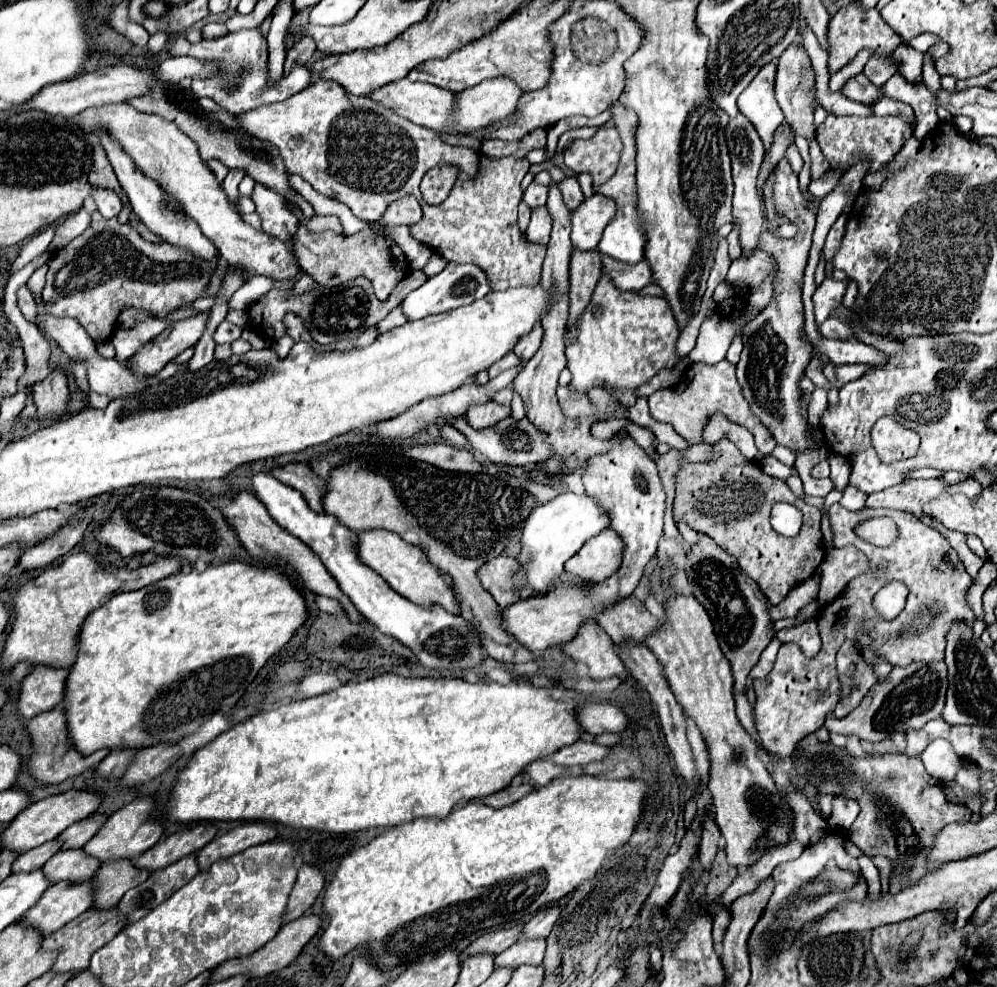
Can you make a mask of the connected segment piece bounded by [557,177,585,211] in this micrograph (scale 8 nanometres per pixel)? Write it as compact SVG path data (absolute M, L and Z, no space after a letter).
M565 177L563 181L557 183L557 187L561 189L561 193L563 193L563 201L565 201L565 205L567 205L571 211L585 199L583 193L581 193L581 187L579 187L577 177Z

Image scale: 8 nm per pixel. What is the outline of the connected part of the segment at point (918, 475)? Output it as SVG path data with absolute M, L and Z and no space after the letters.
M915 469L911 473L905 473L905 479L929 479L929 477L940 477L944 472L937 469Z

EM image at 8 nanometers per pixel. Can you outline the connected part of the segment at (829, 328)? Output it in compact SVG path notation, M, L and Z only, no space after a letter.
M829 317L829 319L821 325L821 333L823 333L823 337L827 337L827 339L851 339L851 337L853 337L851 327L845 325L845 323L841 323L841 321L835 319L835 317Z

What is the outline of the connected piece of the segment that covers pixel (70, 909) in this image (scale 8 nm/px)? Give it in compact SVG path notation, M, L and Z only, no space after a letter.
M63 881L61 885L51 885L41 901L29 909L17 923L31 925L39 933L49 935L61 929L67 921L85 913L93 905L93 883L85 881L85 885L69 885Z

